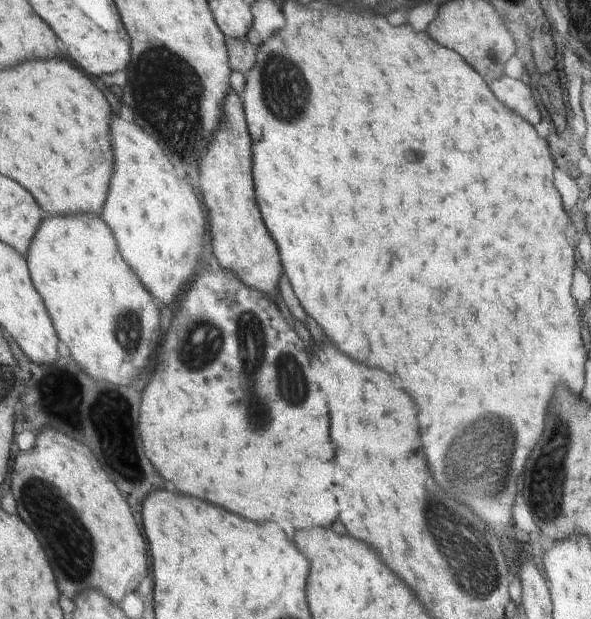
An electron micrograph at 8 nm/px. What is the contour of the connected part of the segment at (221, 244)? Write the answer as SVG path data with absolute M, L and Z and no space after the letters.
M235 90L228 97L230 97L230 103L226 103L226 123L222 123L222 127L216 131L218 139L214 135L214 143L212 143L214 147L208 147L210 155L204 155L202 171L198 171L200 173L198 175L200 193L206 199L205 204L210 216L212 257L223 270L234 272L247 286L263 291L275 301L276 285L278 285L278 279L282 275L280 248L268 233L268 228L256 203L252 177L252 140L245 118L244 101L236 94Z

